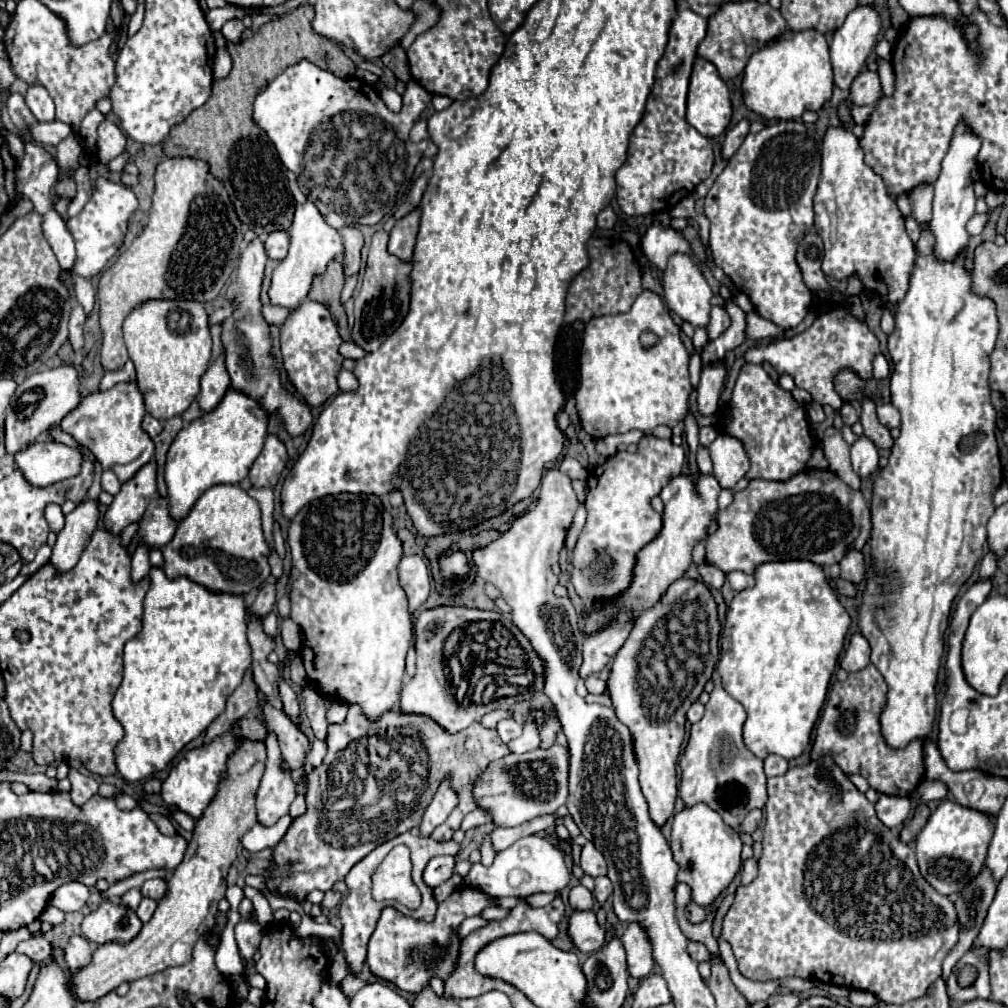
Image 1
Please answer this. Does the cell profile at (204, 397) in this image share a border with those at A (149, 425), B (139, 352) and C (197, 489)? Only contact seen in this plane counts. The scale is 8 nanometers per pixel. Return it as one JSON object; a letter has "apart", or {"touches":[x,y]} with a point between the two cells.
{"A":"apart","B":{"touches":[200,381]},"C":{"touches":[217,402]}}

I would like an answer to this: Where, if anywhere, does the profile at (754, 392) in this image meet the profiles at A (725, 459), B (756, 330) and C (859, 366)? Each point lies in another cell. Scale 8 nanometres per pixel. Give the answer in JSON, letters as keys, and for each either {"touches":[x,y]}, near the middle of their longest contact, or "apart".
{"A":{"touches":[743,447]},"B":"apart","C":{"touches":[754,363]}}

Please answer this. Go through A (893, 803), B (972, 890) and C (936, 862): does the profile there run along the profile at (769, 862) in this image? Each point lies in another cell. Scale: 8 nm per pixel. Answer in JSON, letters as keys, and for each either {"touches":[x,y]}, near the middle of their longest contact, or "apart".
{"A":{"touches":[879,818]},"B":{"touches":[957,938]},"C":{"touches":[924,877]}}

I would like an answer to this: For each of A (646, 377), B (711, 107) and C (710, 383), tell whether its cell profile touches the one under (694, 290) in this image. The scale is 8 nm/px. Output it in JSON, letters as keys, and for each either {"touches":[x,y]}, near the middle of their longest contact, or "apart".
{"A":{"touches":[664,303]},"B":"apart","C":"apart"}

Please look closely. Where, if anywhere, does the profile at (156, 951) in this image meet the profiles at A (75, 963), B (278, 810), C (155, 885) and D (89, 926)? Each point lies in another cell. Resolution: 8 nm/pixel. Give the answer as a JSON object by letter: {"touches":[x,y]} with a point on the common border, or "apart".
{"A":{"touches":[87,964]},"B":{"touches":[260,781]},"C":{"touches":[166,890]},"D":{"touches":[121,943]}}

